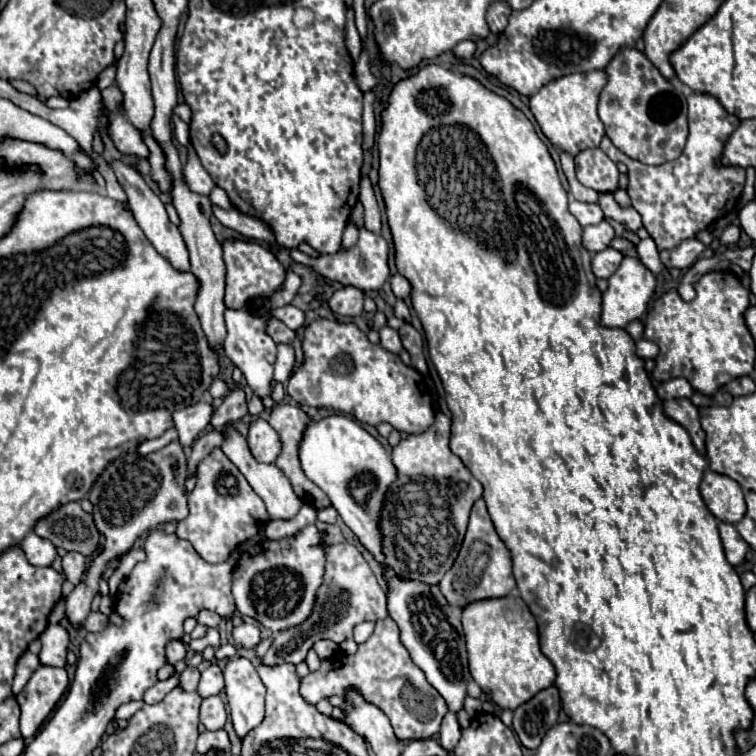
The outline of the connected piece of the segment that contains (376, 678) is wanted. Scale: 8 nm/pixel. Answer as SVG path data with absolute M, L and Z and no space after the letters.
M392 618L378 620L372 636L358 646L356 654L348 656L344 652L336 652L334 656L324 658L316 672L302 678L300 694L306 698L306 702L316 704L326 696L342 694L350 688L358 690L366 702L378 706L390 718L400 740L436 736L446 714L444 698L426 682L422 670L418 670L410 654L406 654L406 648L398 638L398 626L394 626Z

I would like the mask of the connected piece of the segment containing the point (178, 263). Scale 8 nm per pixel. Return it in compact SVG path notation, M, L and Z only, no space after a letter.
M114 162L112 164L112 170L116 172L116 178L118 182L122 184L126 196L128 196L128 204L134 212L134 218L138 222L138 226L142 228L142 232L146 234L146 238L154 244L154 248L176 268L176 270L190 270L190 260L186 258L186 244L182 242L182 236L178 232L178 228L168 220L168 214L164 210L164 204L160 202L160 198L148 188L148 184L144 182L144 178L132 168L132 166L126 166L122 162Z

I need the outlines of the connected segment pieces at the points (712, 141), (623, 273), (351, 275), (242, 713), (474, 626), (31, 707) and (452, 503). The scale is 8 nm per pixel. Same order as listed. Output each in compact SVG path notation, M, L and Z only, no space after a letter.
M690 94L688 96L688 142L680 158L666 162L662 166L648 166L638 160L622 154L610 138L602 138L600 150L614 162L624 162L628 166L628 194L632 206L642 216L642 224L648 234L654 238L658 250L672 250L682 240L694 238L698 232L706 230L718 218L734 208L740 202L746 174L744 170L730 170L720 164L718 158L726 146L730 134L738 128L740 120L734 114L728 114L718 98L710 94Z
M624 256L620 268L610 276L610 286L604 292L604 300L602 300L602 324L610 326L610 328L624 328L628 322L642 318L648 302L654 296L654 288L656 288L656 276L638 260L632 256Z
M360 230L360 238L352 248L346 250L338 250L336 254L320 254L318 258L302 254L300 250L292 250L290 248L290 256L294 262L300 262L304 266L314 268L316 272L320 272L324 278L332 280L332 282L340 282L344 286L354 286L362 292L374 292L380 290L382 284L390 278L390 270L388 270L388 244L382 236L372 234L368 230Z
M230 658L224 668L226 696L230 704L230 718L234 730L244 738L264 718L264 696L266 688L258 678L254 664L248 658Z
M520 596L470 602L462 608L462 626L470 674L496 706L516 710L538 690L554 684L554 666L540 650L536 620Z
M40 666L22 692L16 696L20 706L20 732L26 740L34 738L42 722L50 716L56 702L68 688L68 674L64 668Z
M436 411L435 422L426 432L408 434L392 450L392 462L398 468L400 480L388 492L380 530L384 536L386 564L392 566L400 578L430 584L442 580L458 556L470 508L484 490L464 462L450 450L450 424L446 414Z

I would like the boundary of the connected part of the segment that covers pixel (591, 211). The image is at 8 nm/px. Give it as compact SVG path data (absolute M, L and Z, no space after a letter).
M570 200L570 212L576 216L576 220L578 220L582 226L598 224L600 220L604 220L604 214L602 214L602 210L600 210L598 204L588 204L588 202Z

